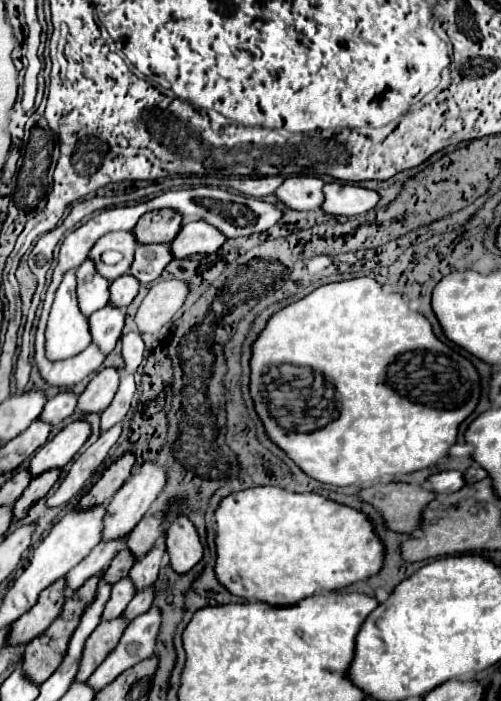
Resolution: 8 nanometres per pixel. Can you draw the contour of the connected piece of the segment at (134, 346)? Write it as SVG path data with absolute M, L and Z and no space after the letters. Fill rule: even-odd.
M129 333L123 339L123 359L125 359L125 373L133 373L141 361L143 361L143 351L145 343L141 339L141 333Z

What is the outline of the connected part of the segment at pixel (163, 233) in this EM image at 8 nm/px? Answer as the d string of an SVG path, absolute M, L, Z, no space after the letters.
M161 209L145 213L137 227L133 229L133 235L139 243L171 243L173 237L177 237L177 231L181 229L183 217L177 211Z

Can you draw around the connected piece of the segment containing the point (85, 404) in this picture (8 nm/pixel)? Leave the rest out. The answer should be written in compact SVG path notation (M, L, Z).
M105 367L91 379L85 393L79 395L77 407L81 411L87 411L87 413L89 411L103 411L113 401L117 387L119 387L117 367Z

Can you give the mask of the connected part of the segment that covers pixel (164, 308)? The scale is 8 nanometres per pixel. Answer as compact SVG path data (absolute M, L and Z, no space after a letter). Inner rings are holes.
M179 279L155 283L137 311L135 323L139 331L153 333L153 331L159 331L163 325L167 325L167 321L171 321L171 317L185 303L189 289L191 285Z

